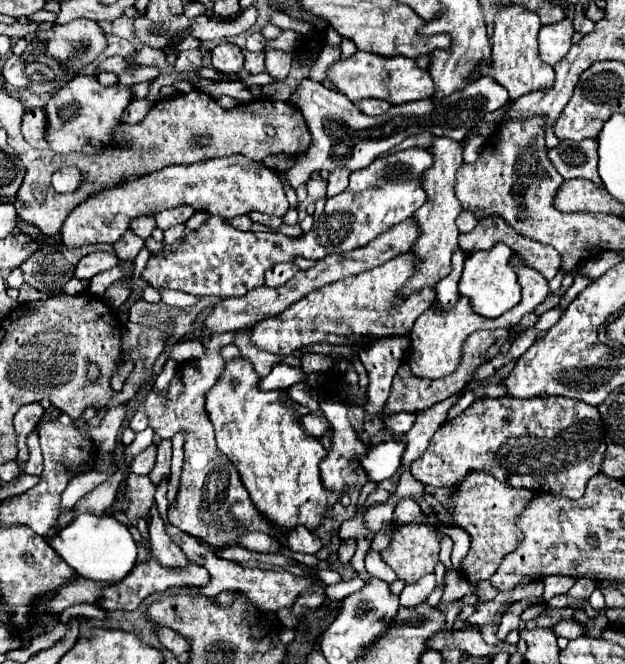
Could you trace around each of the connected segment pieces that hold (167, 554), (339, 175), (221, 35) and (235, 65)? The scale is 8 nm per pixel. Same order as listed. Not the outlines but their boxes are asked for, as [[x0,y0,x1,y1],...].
[[149,502,187,568],[327,170,349,196],[189,6,257,40],[211,42,245,74]]

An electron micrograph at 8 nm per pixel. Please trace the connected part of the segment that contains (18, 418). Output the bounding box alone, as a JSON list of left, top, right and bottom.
[15,404,43,468]

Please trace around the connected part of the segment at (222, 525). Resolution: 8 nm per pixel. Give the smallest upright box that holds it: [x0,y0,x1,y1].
[145,334,271,548]

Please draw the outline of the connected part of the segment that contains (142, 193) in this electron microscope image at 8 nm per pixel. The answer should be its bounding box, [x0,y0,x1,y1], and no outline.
[61,156,289,246]

